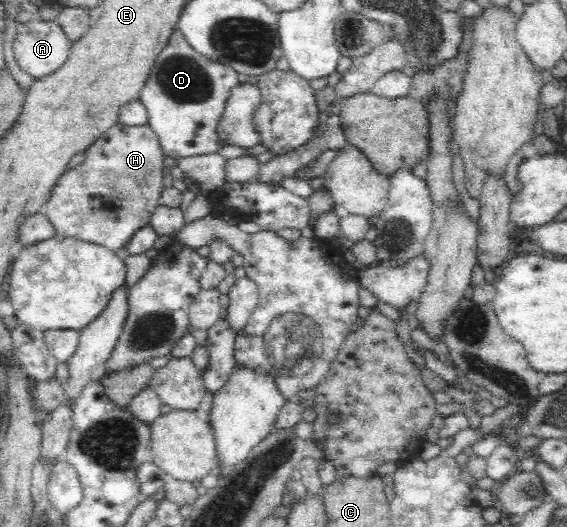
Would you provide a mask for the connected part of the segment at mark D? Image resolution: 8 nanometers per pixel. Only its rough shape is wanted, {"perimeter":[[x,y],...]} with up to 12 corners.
{"perimeter":[[174,28],[137,98],[162,153],[223,149],[236,70]]}

